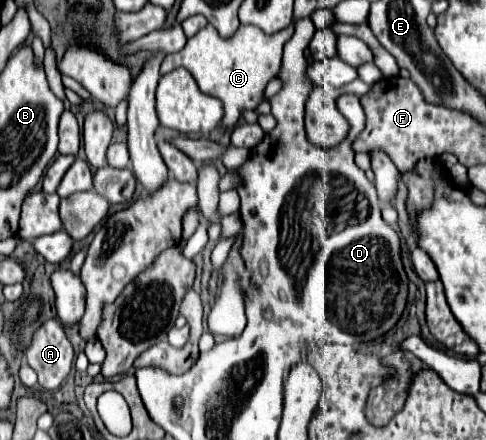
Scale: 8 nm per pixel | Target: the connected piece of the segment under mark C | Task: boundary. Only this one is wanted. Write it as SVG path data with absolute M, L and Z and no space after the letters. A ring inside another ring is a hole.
M207 24L193 38L187 40L183 50L165 56L161 64L161 76L181 66L187 68L201 92L215 96L223 102L223 118L217 128L225 132L227 128L233 128L239 122L245 110L255 110L263 102L263 92L267 82L277 78L281 72L283 46L291 36L293 36L293 26L273 36L265 36L265 32L253 26L239 26L233 36L221 38L217 30L211 24Z

